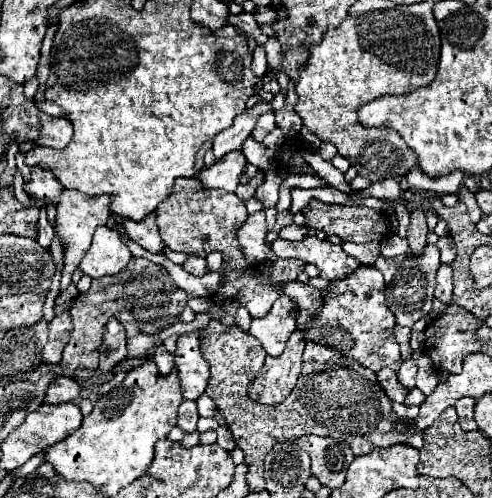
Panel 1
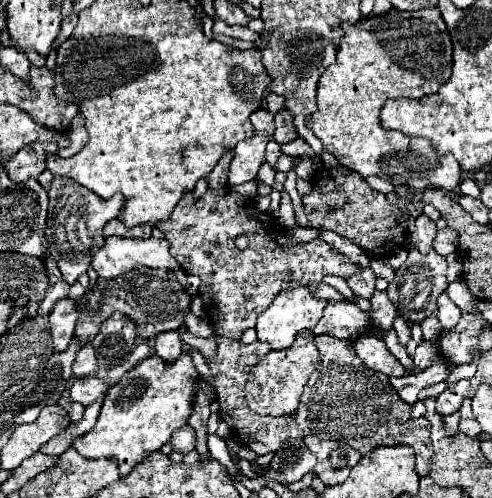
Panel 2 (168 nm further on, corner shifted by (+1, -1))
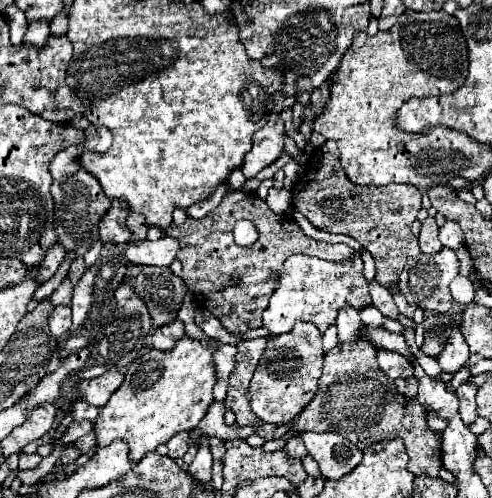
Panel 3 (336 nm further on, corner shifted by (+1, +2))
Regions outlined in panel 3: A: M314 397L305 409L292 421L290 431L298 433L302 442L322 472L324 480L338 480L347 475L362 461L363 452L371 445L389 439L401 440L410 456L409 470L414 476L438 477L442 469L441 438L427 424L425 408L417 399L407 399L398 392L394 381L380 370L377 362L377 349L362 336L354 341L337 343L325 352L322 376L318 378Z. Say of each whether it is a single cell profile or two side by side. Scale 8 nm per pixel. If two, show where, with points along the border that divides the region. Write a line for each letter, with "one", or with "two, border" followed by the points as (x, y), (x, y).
A: two, border (301, 435), (304, 431), (339, 432), (351, 440), (362, 452)

